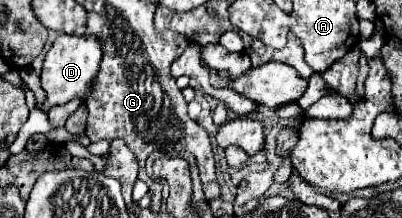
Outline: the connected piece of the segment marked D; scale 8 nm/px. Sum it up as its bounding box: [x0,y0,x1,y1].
[42,34,102,112]

